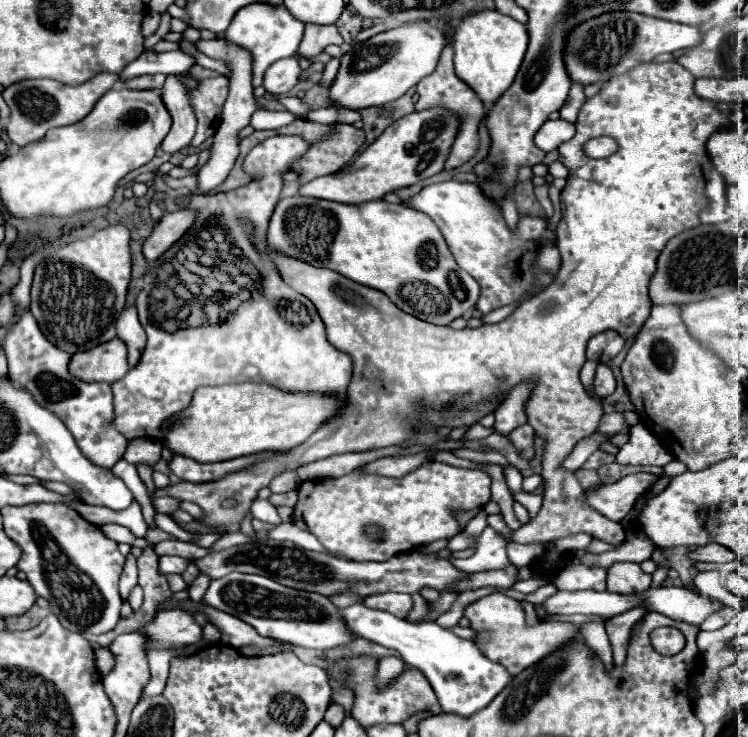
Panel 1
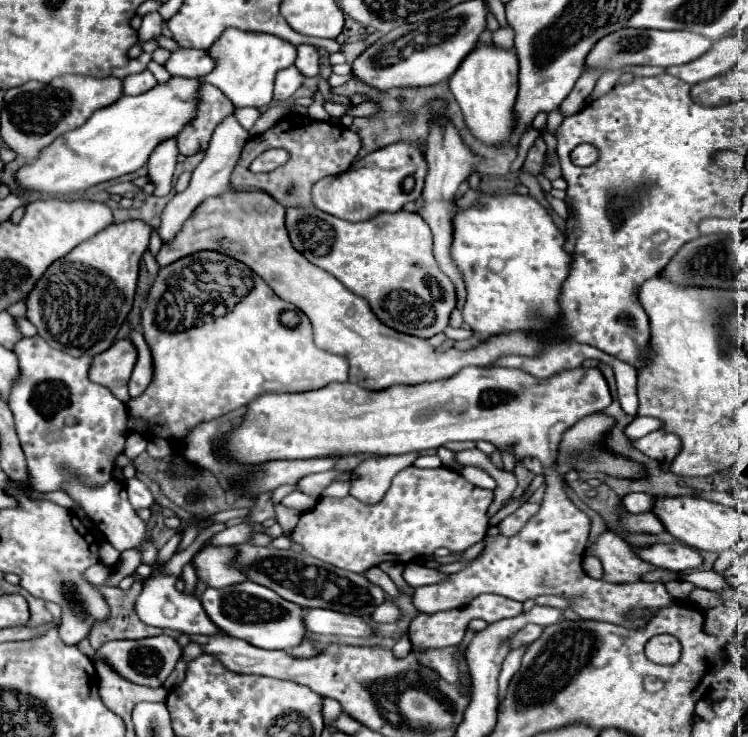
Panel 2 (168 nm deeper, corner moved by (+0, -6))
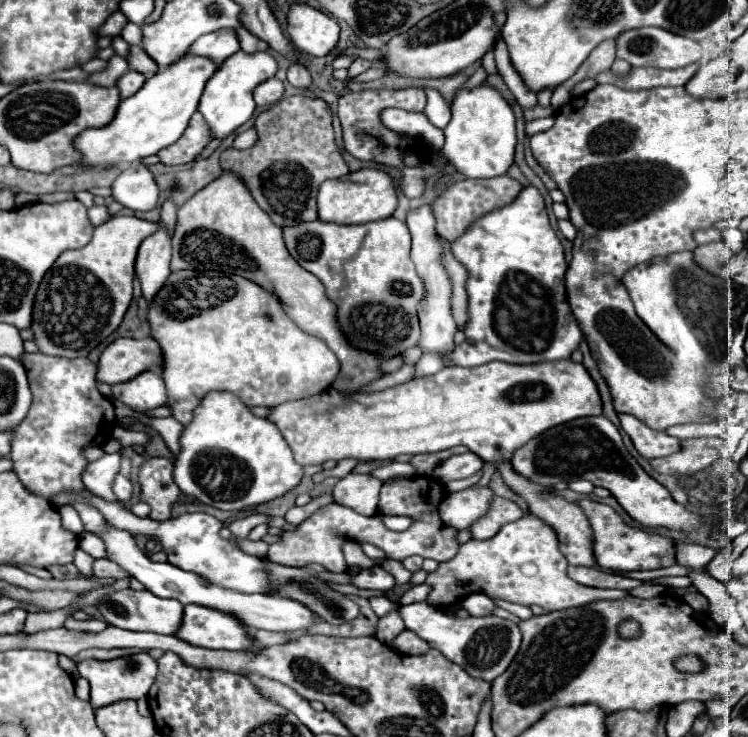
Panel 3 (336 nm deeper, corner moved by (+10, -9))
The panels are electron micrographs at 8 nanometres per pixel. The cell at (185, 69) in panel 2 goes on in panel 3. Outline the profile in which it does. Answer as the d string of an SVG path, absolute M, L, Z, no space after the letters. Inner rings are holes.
M220 29L208 35L202 35L188 51L188 55L202 55L202 57L210 57L214 63L222 63L226 61L232 53L240 51L240 43L238 43L238 35L234 33L234 29Z

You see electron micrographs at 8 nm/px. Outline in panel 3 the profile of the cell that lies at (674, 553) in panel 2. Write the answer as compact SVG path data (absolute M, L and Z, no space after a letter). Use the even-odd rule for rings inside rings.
M580 499L576 501L576 505L580 505L586 511L586 517L590 521L594 561L598 567L608 571L638 571L638 569L658 569L658 567L676 565L676 549L672 539L630 527L612 507L604 503Z

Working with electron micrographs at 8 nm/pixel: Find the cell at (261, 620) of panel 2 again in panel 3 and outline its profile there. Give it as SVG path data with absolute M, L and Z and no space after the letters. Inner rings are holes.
M186 605L182 625L174 637L206 649L236 651L250 647L246 633L246 627L226 613L218 613L200 605Z

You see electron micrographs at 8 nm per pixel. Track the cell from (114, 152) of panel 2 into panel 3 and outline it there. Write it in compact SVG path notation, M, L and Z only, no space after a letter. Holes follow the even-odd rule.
M188 55L178 63L160 69L156 75L146 79L144 87L124 99L116 111L110 125L102 129L86 129L74 141L76 149L82 153L82 163L88 167L108 167L116 163L132 163L148 155L156 155L160 149L172 145L184 133L190 117L194 115L206 81L214 75L218 65L208 57Z

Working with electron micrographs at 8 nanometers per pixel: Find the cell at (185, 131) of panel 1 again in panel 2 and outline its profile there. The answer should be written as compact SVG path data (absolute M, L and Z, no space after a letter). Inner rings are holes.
M170 138L160 142L160 146L156 146L154 154L150 156L148 176L156 184L154 196L166 196L170 192L170 182L172 182L178 154L180 152L176 150L176 138Z

